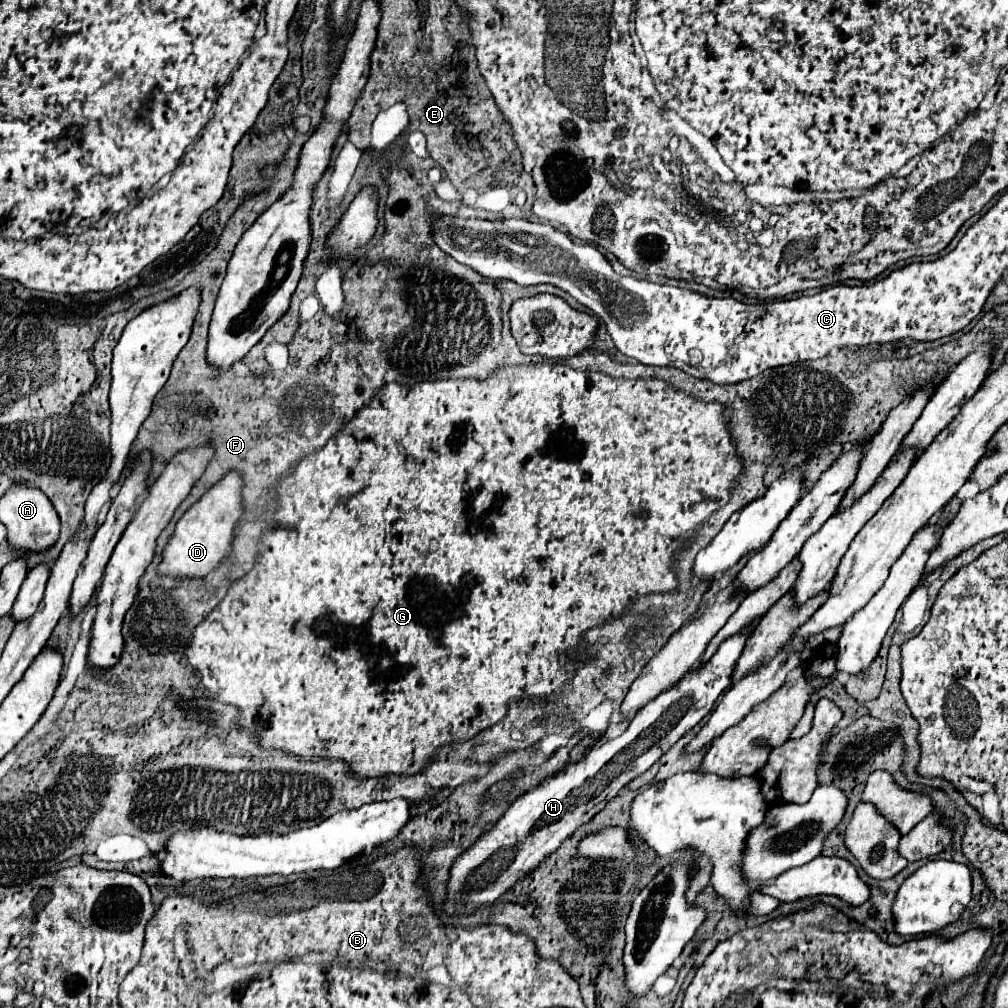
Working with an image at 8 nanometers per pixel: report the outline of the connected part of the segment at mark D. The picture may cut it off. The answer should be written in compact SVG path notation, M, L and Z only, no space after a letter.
M238 472L226 474L212 490L208 490L176 524L176 530L164 548L164 560L158 566L160 574L174 578L204 578L232 550L234 526L242 514L242 478Z

